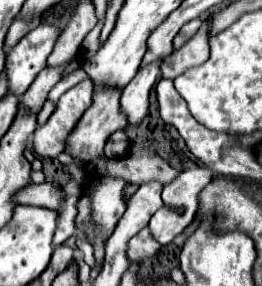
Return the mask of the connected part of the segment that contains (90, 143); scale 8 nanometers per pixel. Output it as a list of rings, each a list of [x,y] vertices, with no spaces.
[[[98,84],[98,88],[94,88],[94,102],[92,106],[86,110],[86,114],[80,118],[78,126],[74,128],[74,134],[70,134],[68,144],[66,144],[66,152],[70,152],[72,156],[80,158],[82,162],[90,162],[94,158],[100,158],[104,154],[104,144],[106,140],[116,132],[126,128],[128,120],[126,114],[120,110],[120,96],[122,90],[114,88],[114,86],[104,86]]]

